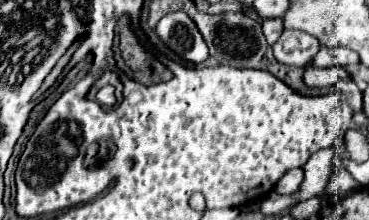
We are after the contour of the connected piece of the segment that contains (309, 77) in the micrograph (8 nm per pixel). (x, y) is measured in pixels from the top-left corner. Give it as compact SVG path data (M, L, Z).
M307 68L303 74L303 82L309 88L323 88L327 86L327 70L323 68Z

